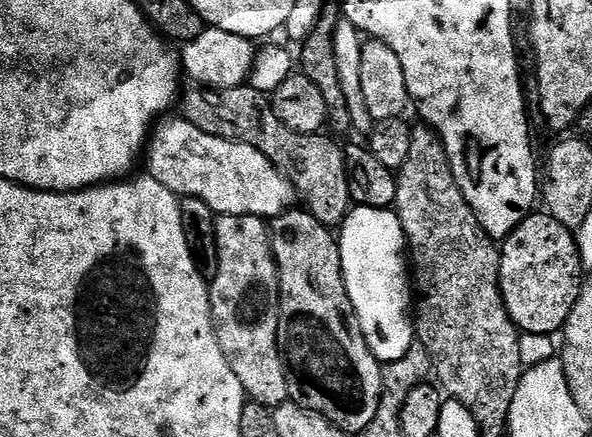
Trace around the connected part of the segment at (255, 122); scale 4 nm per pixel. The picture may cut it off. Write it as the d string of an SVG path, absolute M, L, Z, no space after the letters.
M190 86L187 92L185 89L184 95L181 97L181 108L181 115L185 120L192 122L192 126L204 130L204 134L212 134L225 140L235 140L241 144L251 144L256 150L260 150L260 154L267 156L285 176L289 177L291 184L301 195L303 192L314 203L312 205L314 217L321 224L338 226L350 215L352 207L350 166L344 148L342 152L341 146L336 141L329 140L326 134L305 136L288 126L284 126L284 122L276 114L271 97L267 93L251 86L223 88L221 90L205 86Z

